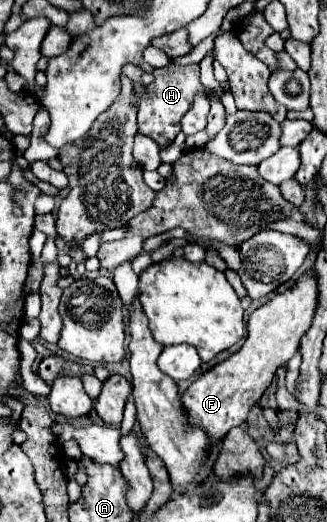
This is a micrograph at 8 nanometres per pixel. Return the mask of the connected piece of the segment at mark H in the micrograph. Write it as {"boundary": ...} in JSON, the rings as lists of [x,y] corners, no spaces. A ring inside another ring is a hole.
{"boundary":[[[171,62],[169,66],[155,68],[153,70],[155,82],[147,86],[147,96],[139,104],[139,132],[153,138],[159,146],[167,146],[175,140],[179,128],[181,128],[181,118],[185,112],[193,106],[195,96],[207,96],[209,100],[221,100],[227,88],[221,88],[219,92],[209,92],[201,80],[199,80],[199,64],[187,64],[179,66]]]}

